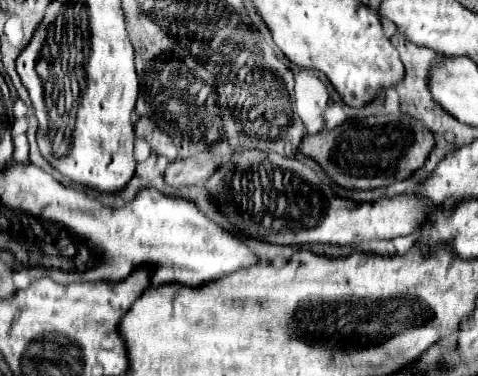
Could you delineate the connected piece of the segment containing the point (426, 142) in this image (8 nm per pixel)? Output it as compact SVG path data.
M399 113L399 115L377 115L377 117L369 117L365 121L347 121L333 131L305 135L299 145L299 151L313 157L315 161L319 161L333 183L337 183L345 189L375 189L375 187L391 185L391 179L411 177L427 161L433 145L435 145L433 133L429 129L425 129L423 121L419 121L411 115Z

